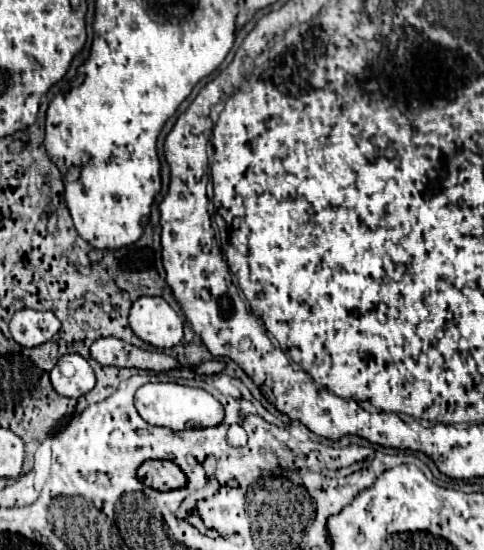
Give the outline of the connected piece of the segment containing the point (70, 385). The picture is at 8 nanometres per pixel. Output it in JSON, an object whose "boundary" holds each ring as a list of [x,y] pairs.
{"boundary":[[[66,354],[50,372],[54,390],[66,398],[80,398],[94,388],[94,372],[80,354]]]}

